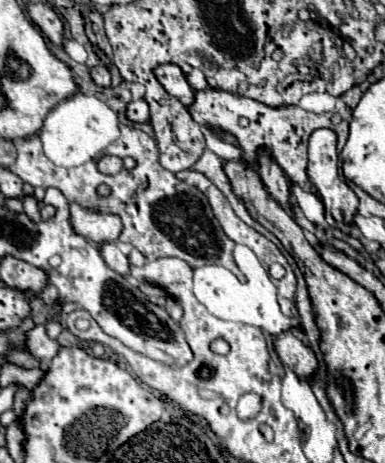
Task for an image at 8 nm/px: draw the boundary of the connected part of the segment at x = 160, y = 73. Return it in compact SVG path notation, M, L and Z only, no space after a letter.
M172 63L158 65L158 67L154 67L154 75L162 83L162 87L172 97L176 97L182 105L188 107L194 101L194 91L188 85L188 81L184 79L184 73L182 73L182 69L178 65L172 65Z

